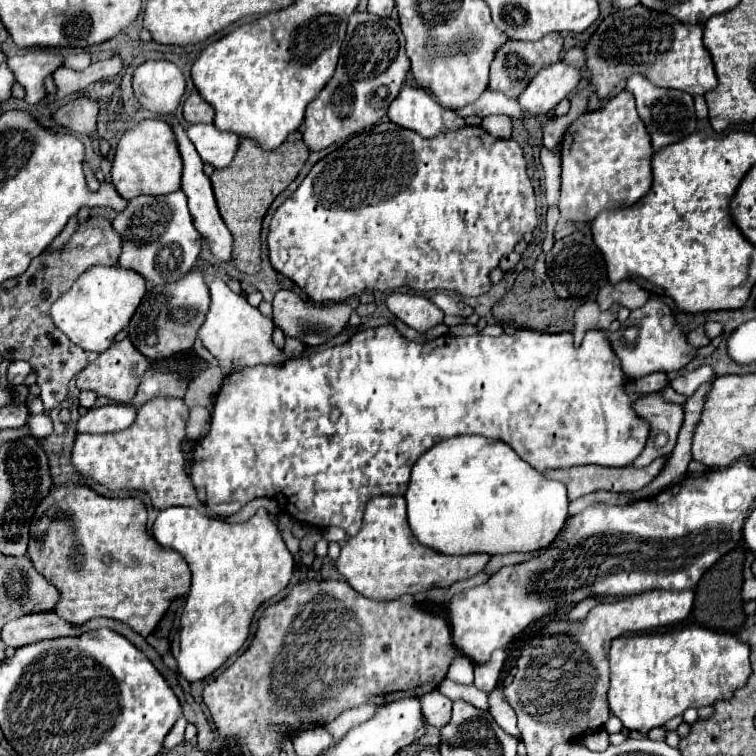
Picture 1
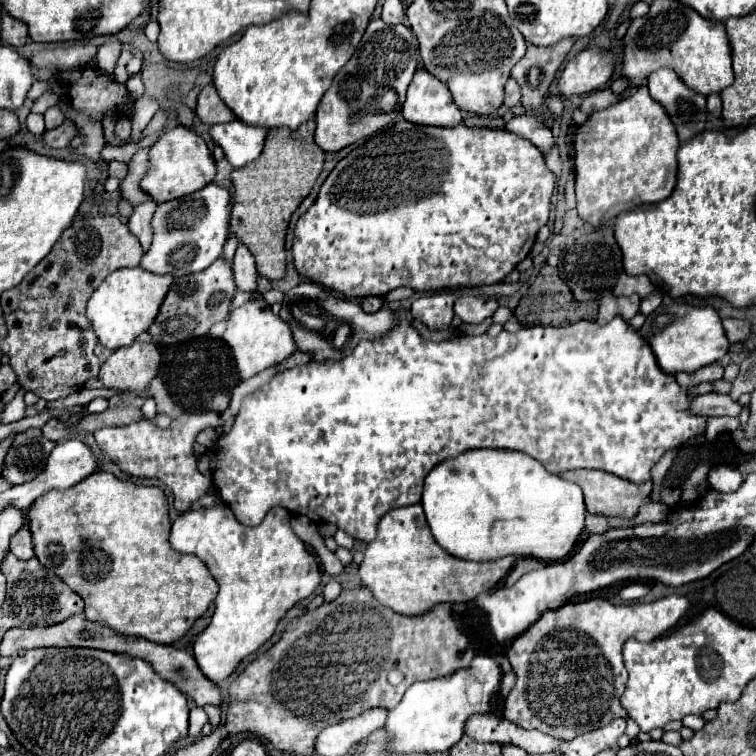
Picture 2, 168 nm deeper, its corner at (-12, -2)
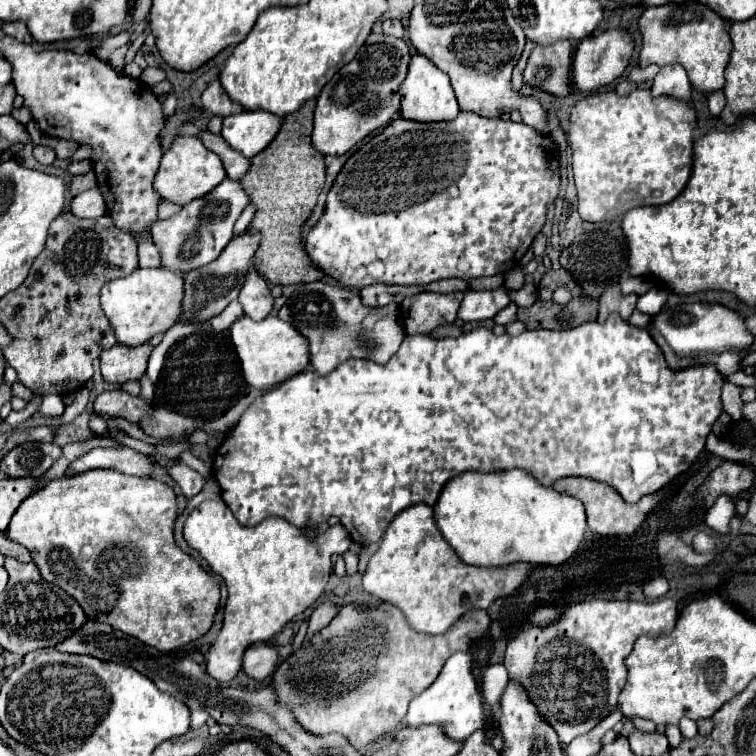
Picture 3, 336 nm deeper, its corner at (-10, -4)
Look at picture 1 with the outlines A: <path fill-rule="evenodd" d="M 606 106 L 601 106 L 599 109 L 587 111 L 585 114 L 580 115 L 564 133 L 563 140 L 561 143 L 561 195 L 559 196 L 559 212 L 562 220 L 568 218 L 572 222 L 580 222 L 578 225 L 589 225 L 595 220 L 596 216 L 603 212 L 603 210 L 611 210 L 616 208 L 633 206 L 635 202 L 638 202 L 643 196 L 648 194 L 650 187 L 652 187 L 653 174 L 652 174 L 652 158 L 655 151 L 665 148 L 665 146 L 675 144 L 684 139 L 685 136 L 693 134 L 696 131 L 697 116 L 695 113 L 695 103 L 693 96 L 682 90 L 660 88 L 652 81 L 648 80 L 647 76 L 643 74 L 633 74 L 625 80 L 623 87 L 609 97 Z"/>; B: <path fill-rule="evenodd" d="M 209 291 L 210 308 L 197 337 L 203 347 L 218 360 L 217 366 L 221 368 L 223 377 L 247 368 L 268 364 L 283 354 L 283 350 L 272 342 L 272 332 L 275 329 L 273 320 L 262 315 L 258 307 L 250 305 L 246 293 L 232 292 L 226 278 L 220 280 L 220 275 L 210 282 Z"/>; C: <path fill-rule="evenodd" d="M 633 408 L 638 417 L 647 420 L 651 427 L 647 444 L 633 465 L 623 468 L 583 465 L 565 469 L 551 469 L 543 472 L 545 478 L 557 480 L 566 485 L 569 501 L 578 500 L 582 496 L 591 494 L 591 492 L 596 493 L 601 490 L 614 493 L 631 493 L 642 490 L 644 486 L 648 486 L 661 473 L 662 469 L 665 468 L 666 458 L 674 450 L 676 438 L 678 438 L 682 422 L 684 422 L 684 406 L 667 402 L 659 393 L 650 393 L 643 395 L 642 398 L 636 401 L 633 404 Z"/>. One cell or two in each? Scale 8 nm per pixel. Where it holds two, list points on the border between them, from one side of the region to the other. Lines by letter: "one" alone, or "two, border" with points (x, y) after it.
A: two, border (623, 87), (634, 98), (637, 114), (650, 136), (651, 146), (654, 151)
B: one
C: two, border (665, 458), (663, 456), (656, 458), (644, 467), (632, 465)

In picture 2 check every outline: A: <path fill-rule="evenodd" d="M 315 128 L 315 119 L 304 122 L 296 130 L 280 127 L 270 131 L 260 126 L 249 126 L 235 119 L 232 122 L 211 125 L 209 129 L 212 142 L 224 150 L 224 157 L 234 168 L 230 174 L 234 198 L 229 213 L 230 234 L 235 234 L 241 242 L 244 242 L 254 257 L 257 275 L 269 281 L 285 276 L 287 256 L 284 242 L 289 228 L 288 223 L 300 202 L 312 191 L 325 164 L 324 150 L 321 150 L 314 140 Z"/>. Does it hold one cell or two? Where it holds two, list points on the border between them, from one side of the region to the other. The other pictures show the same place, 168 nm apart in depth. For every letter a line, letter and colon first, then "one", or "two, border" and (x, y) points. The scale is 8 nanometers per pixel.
A: two, border (267, 131), (259, 156), (246, 165), (234, 169)

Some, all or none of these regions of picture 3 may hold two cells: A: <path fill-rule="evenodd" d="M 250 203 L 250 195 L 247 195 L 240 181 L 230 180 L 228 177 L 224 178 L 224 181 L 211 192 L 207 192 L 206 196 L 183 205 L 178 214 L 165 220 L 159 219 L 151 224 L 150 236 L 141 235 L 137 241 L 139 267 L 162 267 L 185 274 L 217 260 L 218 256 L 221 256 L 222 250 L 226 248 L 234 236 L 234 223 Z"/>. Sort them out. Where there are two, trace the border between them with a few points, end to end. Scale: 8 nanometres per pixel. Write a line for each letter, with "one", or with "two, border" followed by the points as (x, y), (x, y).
A: two, border (150, 236), (160, 252), (161, 266)

